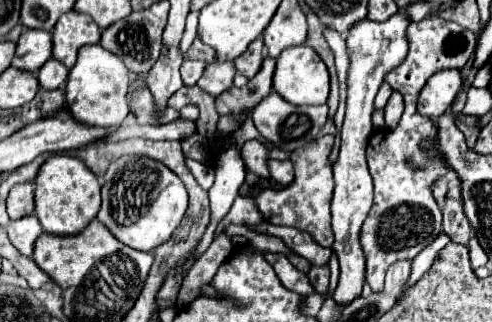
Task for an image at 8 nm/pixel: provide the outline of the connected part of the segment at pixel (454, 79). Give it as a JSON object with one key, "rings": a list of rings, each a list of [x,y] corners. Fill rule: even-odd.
{"rings":[[[459,70],[437,72],[435,76],[431,76],[431,80],[427,80],[423,94],[419,96],[417,110],[423,116],[429,116],[433,120],[439,118],[453,104],[455,96],[461,90],[461,84],[463,84],[463,78]]]}

